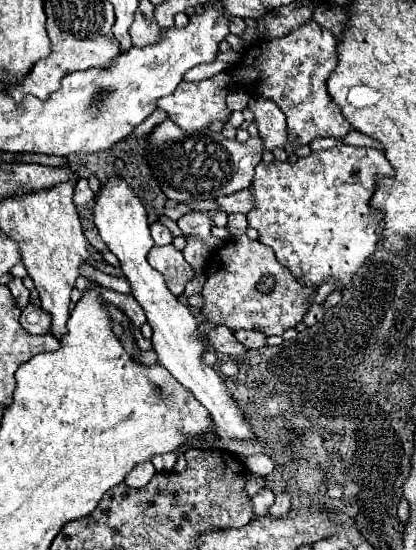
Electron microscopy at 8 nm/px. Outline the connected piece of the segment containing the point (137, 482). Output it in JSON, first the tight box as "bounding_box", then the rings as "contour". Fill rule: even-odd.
{"bounding_box":[126,462,156,488],"contour":[[[142,462],[138,464],[128,476],[126,476],[126,486],[128,488],[142,488],[150,482],[150,478],[156,474],[156,468],[152,462]]]}

